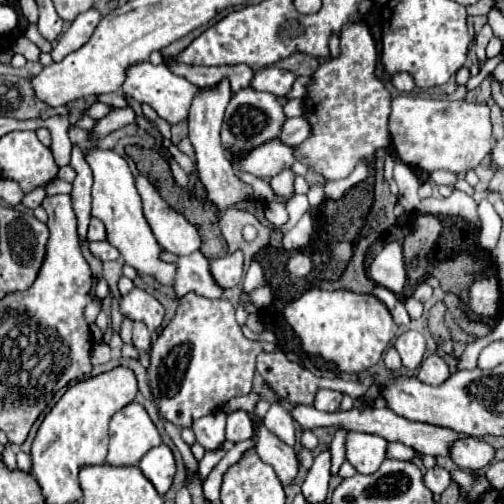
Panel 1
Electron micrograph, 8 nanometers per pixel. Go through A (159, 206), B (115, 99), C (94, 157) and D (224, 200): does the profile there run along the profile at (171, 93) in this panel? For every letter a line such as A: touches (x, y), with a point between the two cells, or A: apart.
A: apart
B: touches (125, 96)
C: apart
D: touches (190, 103)

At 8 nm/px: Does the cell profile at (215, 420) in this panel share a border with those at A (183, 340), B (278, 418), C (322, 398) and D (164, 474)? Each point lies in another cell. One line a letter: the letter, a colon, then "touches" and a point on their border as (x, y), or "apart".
A: touches (205, 415)
B: apart
C: apart
D: apart

